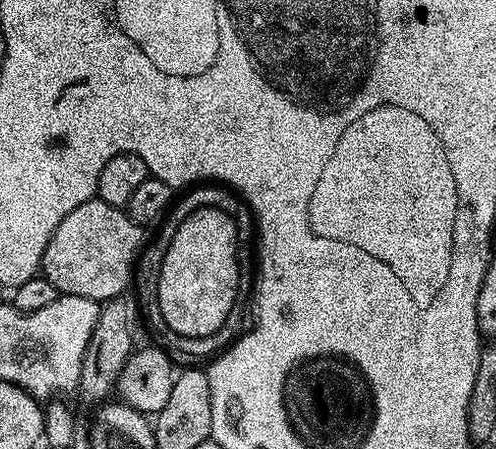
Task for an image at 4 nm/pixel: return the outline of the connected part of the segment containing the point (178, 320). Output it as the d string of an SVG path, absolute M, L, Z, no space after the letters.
M196 208L179 226L174 228L173 237L163 254L163 266L157 279L157 303L155 310L161 316L161 324L168 331L187 338L203 338L219 326L223 318L231 314L231 306L238 300L237 287L243 283L241 268L237 265L239 237L237 227L223 208Z

